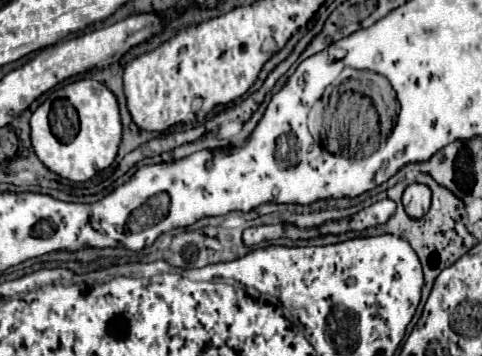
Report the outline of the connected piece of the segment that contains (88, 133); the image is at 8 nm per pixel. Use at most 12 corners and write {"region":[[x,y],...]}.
{"region":[[96,79],[50,91],[32,147],[50,171],[88,181],[116,157],[116,95]]}

